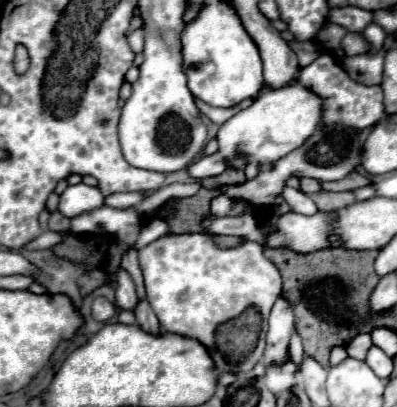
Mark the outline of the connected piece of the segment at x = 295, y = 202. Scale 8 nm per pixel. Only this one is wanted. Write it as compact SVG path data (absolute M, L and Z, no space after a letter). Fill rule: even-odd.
M286 186L281 196L297 213L310 216L318 211L315 203L299 189Z

